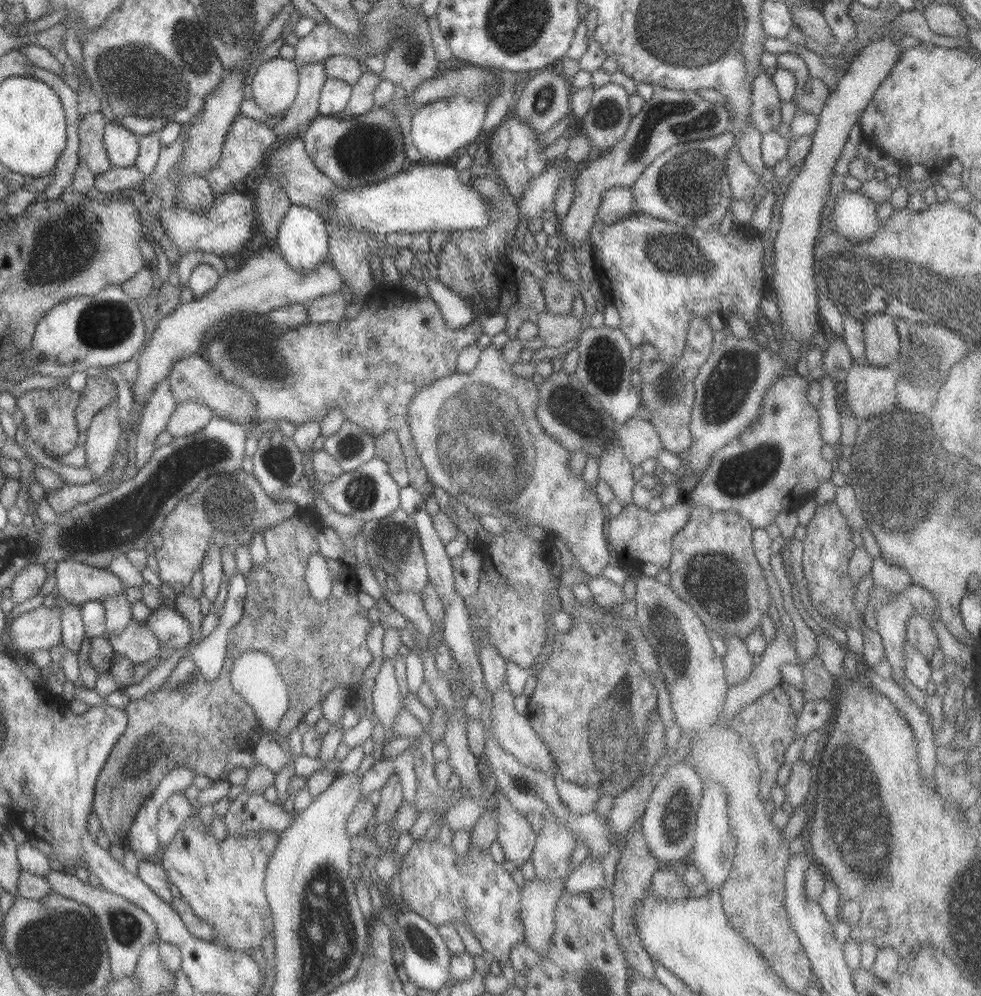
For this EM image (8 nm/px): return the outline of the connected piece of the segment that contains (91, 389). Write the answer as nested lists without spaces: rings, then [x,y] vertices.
[[[86,376],[84,388],[79,392],[76,409],[73,412],[76,431],[85,434],[91,419],[101,408],[105,408],[109,401],[116,400],[116,387],[107,377]]]

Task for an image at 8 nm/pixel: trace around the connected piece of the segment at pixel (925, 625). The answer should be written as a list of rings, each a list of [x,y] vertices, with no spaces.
[[[936,612],[929,617],[913,615],[906,623],[905,641],[907,641],[916,651],[919,651],[928,661],[933,652],[938,649],[937,639],[930,626],[937,620]]]

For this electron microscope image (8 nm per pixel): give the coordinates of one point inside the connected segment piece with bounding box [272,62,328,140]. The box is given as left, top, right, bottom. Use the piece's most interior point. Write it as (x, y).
(303, 110)

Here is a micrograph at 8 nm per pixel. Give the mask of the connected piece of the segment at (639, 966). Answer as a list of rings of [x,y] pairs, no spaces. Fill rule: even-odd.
[[[636,822],[629,834],[621,838],[619,843],[622,844],[620,848],[620,855],[616,862],[615,880],[613,886],[610,888],[612,894],[612,931],[619,951],[623,953],[625,960],[625,967],[627,967],[630,975],[637,974],[649,980],[654,980],[653,968],[651,968],[651,960],[648,955],[641,949],[641,942],[639,942],[639,935],[634,929],[634,922],[631,915],[634,906],[641,900],[650,888],[650,882],[653,873],[659,868],[659,863],[649,854],[645,843],[643,842],[640,823]]]

